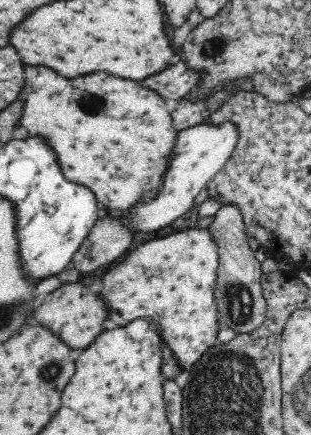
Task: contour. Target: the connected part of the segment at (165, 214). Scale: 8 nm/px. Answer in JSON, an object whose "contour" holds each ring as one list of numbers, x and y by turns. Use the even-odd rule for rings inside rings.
{"contour":[[199,123,194,127,177,132,177,138,171,148,171,156,167,160,167,168,163,172,161,188,157,188,155,196,143,196,135,202,129,210,115,212,113,217,123,227,127,227,133,236,147,234,148,237,157,230,175,222,191,210,195,196,205,188,207,182,220,172,224,164,231,158,231,154,237,144,237,129,233,123,220,125,207,125]]}

